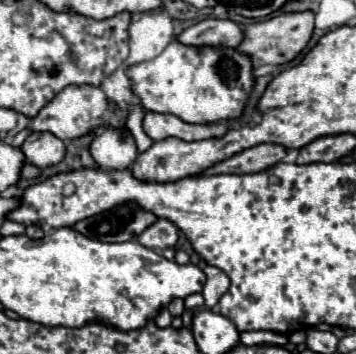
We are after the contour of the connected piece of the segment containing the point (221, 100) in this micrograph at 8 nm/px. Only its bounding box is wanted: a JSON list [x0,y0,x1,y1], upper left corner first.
[130,41,252,123]

